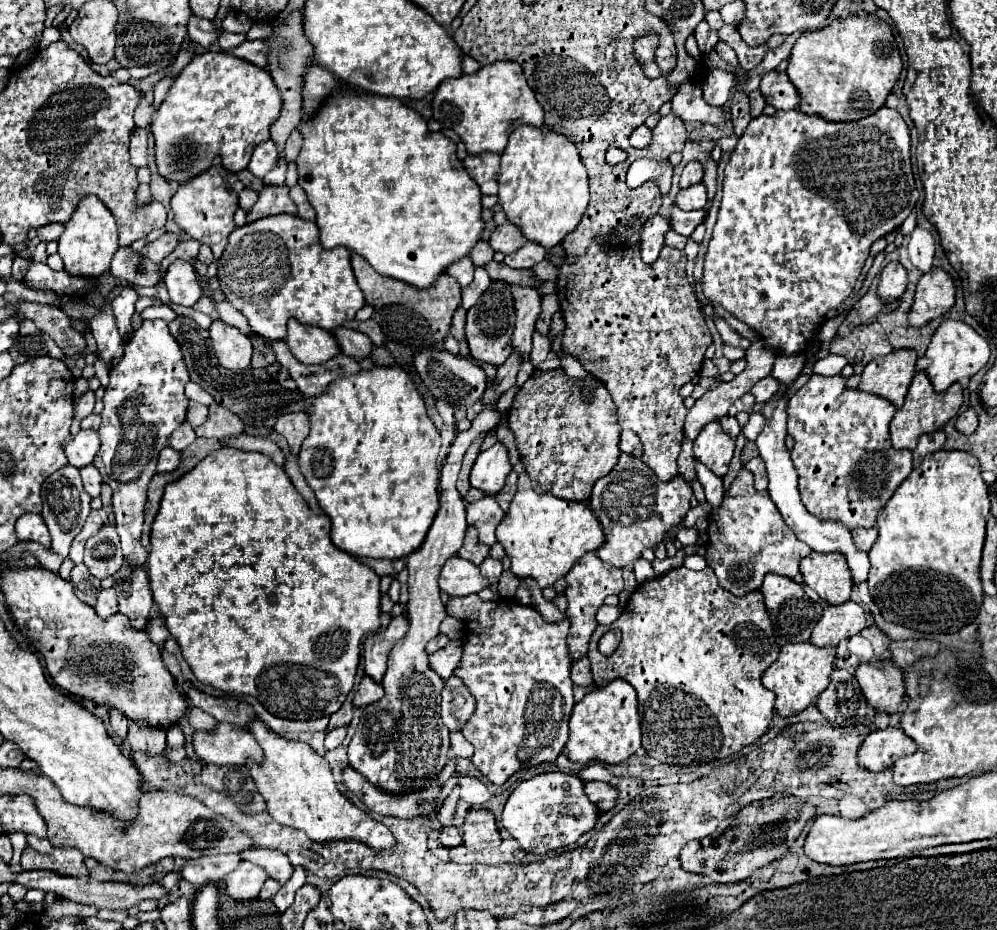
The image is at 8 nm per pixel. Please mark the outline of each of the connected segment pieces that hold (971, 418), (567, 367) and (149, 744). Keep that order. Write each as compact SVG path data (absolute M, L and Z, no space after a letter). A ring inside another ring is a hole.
M968 408L966 412L962 412L958 416L958 420L956 420L956 430L958 432L962 432L962 434L968 436L968 434L976 432L976 428L978 428L978 416L976 416L976 412L972 408Z
M560 354L560 364L562 364L562 370L566 372L566 376L574 376L574 378L584 378L588 376L588 372L582 368L582 364L578 364L572 356L568 354Z
M130 724L126 742L132 750L158 756L166 748L166 732L164 728L148 728L148 724Z

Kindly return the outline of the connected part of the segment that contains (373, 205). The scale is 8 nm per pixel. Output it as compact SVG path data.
M344 84L344 88L338 88L336 92L332 92L332 96L328 96L328 100L322 104L320 112L316 114L316 120L308 120L308 124L302 122L298 126L298 130L302 134L302 150L296 158L298 184L304 188L310 204L316 210L316 224L320 228L320 244L324 248L344 246L344 248L360 254L382 276L390 276L390 278L408 282L416 288L428 288L448 268L448 264L468 256L472 246L480 240L480 234L484 228L484 220L480 216L482 214L482 204L480 204L482 194L480 194L478 184L468 176L462 162L456 158L456 144L452 140L448 140L442 132L430 132L426 126L426 120L416 110L404 106L402 100L370 94L356 86Z

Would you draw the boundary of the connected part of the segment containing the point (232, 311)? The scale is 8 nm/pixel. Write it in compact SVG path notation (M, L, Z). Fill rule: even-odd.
M214 302L214 308L218 310L218 316L220 316L222 322L238 328L240 332L246 332L246 336L254 334L252 328L250 328L250 324L248 324L248 320L242 316L242 312L236 310L230 302Z

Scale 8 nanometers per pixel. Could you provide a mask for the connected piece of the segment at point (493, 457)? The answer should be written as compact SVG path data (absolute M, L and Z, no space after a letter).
M496 442L492 448L480 452L480 456L476 458L470 472L470 484L472 488L478 488L488 496L494 496L504 488L506 476L510 472L512 464L508 460L508 452L500 442Z

